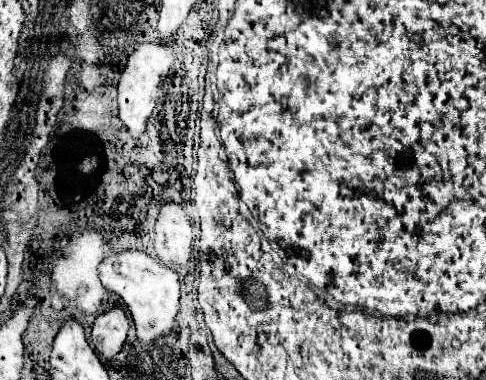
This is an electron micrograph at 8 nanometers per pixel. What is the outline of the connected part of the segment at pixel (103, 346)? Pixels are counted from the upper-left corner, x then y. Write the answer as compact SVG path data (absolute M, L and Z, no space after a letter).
M112 307L110 311L98 315L90 333L96 353L104 359L114 359L126 341L128 327L128 317L122 307Z

